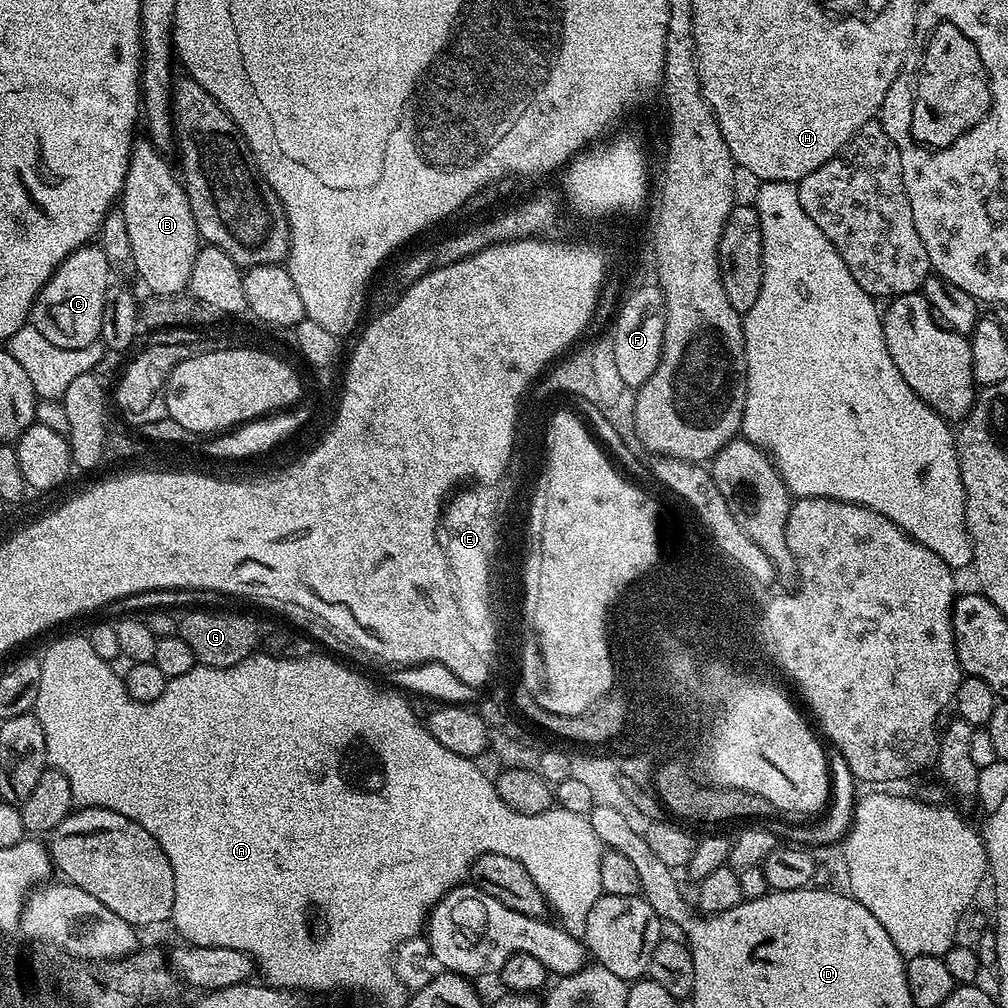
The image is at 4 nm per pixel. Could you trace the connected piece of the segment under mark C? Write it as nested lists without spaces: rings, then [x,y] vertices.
[[[89,242],[74,250],[54,270],[32,302],[30,322],[54,346],[81,348],[97,343],[102,330],[102,310],[110,291],[108,259],[102,249]]]

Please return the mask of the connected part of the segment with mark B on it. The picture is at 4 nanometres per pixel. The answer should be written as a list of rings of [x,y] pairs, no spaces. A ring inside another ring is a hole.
[[[147,138],[133,139],[128,155],[128,169],[124,191],[118,201],[126,218],[126,234],[130,238],[132,268],[140,275],[151,295],[179,296],[190,282],[194,258],[202,241],[200,231],[190,210],[188,195],[184,193],[181,177],[168,165],[167,155],[155,148]]]

